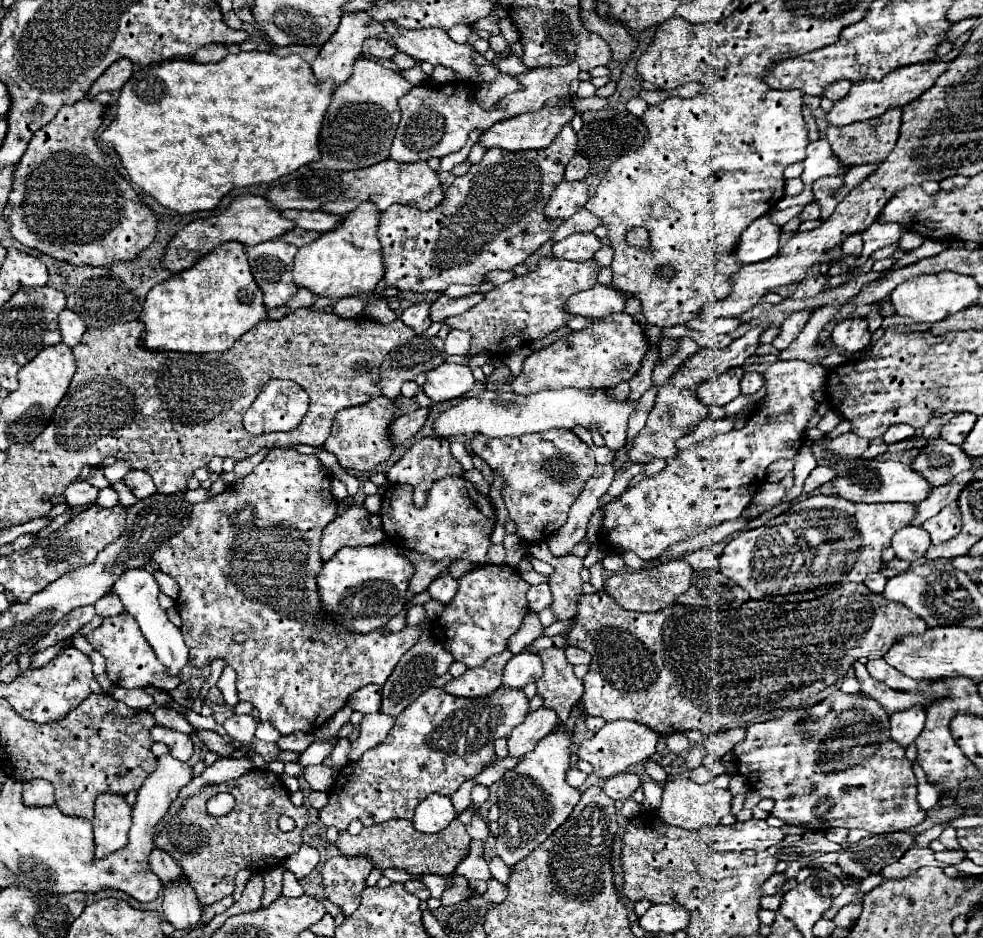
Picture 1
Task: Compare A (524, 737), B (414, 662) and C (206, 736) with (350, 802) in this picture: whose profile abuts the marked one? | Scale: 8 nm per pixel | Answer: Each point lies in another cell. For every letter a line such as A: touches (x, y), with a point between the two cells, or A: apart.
A: touches (518, 725)
B: touches (415, 700)
C: apart

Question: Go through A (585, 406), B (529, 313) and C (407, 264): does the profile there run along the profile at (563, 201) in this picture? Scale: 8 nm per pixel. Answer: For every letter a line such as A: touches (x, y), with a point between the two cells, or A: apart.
A: apart
B: apart
C: touches (547, 202)

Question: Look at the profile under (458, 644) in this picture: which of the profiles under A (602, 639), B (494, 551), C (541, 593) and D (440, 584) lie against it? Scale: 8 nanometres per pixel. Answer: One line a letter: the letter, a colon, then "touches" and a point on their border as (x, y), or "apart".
A: apart
B: touches (494, 565)
C: touches (526, 598)
D: touches (455, 592)

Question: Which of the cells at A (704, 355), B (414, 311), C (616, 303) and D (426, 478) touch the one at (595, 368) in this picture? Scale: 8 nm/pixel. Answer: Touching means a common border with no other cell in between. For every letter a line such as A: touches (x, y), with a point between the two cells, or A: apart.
A: apart
B: apart
C: touches (607, 315)
D: apart

